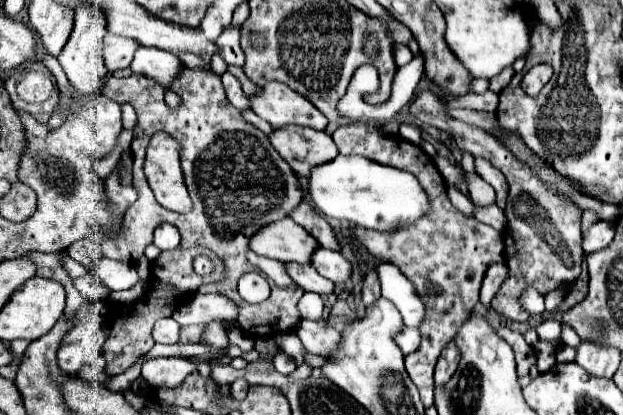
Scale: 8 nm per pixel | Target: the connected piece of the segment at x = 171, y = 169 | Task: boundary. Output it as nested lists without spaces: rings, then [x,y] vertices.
[[[165,133],[153,135],[145,159],[145,175],[161,207],[177,213],[187,213],[191,209],[179,165],[179,145],[173,137]]]

